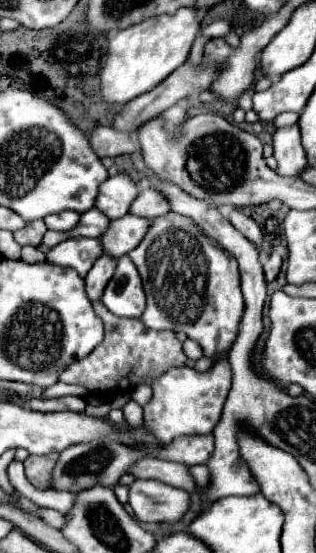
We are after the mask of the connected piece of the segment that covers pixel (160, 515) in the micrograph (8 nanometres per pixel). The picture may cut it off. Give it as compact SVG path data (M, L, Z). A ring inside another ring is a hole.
M137 479L129 487L129 505L145 523L177 523L189 509L189 493L155 479Z

